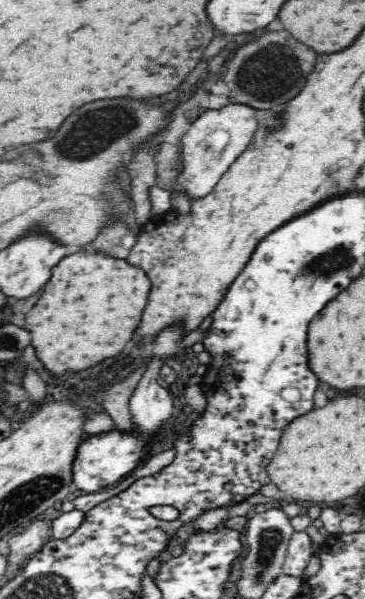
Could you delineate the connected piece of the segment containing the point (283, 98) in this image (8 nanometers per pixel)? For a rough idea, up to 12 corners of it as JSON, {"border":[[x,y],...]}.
{"border":[[287,31],[263,33],[227,57],[228,101],[287,105],[318,54]]}

